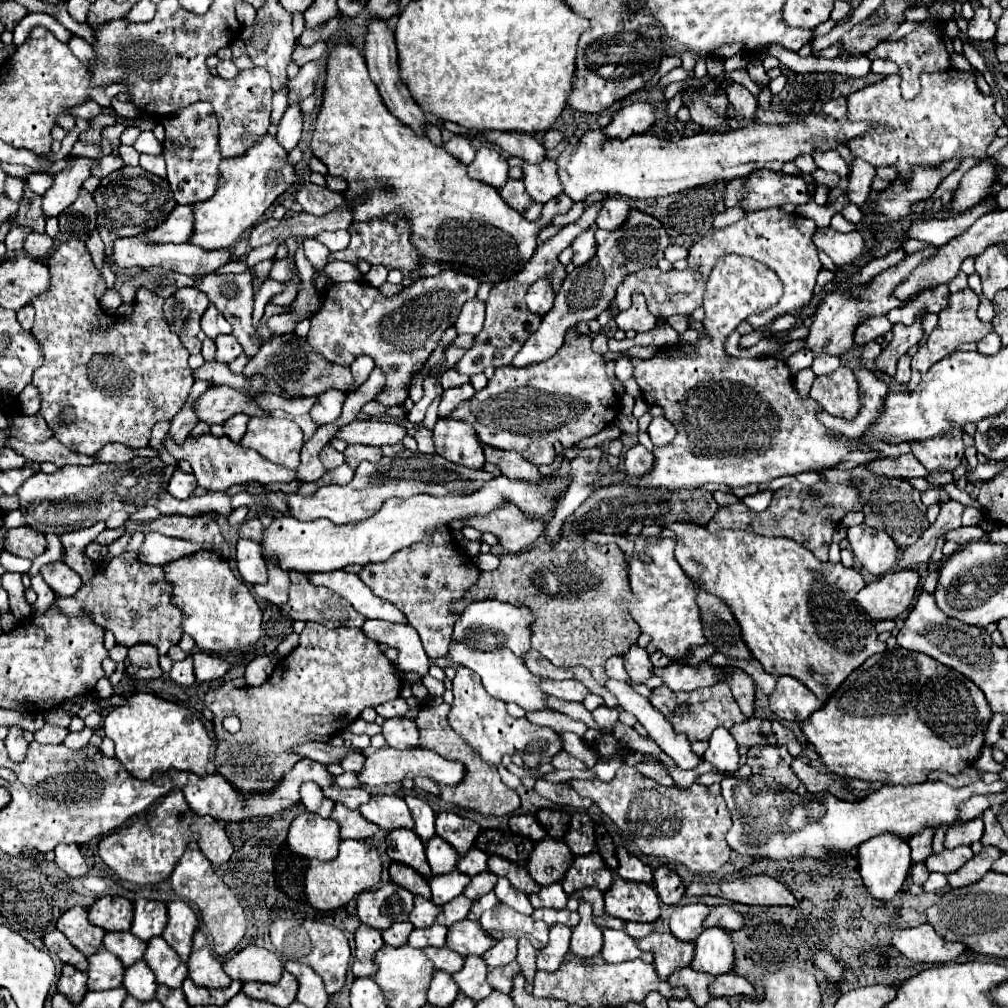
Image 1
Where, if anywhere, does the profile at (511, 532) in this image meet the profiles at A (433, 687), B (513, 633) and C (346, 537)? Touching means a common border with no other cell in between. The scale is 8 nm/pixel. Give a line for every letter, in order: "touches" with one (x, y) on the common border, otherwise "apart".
A: apart
B: apart
C: touches (521, 510)

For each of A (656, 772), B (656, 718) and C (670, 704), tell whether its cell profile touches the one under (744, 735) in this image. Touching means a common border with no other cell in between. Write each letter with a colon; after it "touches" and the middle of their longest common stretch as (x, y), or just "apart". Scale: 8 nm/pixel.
A: apart
B: apart
C: touches (738, 723)

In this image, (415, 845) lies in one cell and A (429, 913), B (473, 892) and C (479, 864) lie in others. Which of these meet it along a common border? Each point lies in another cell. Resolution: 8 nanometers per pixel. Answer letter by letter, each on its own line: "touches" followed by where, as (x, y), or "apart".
A: apart
B: apart
C: apart

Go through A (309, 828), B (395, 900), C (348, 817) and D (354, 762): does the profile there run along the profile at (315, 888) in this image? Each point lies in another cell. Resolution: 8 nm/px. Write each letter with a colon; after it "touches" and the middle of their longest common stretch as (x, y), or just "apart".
A: touches (328, 860)
B: touches (368, 890)
C: touches (355, 839)
D: apart

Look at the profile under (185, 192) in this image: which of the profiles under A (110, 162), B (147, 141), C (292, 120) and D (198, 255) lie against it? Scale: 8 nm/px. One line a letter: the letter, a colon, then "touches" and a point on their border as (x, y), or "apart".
A: apart
B: touches (163, 148)
C: apart
D: apart

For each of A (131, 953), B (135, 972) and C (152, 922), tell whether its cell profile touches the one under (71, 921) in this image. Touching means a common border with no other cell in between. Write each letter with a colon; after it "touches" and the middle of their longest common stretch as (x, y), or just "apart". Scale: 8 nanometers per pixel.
A: touches (102, 939)
B: apart
C: apart

